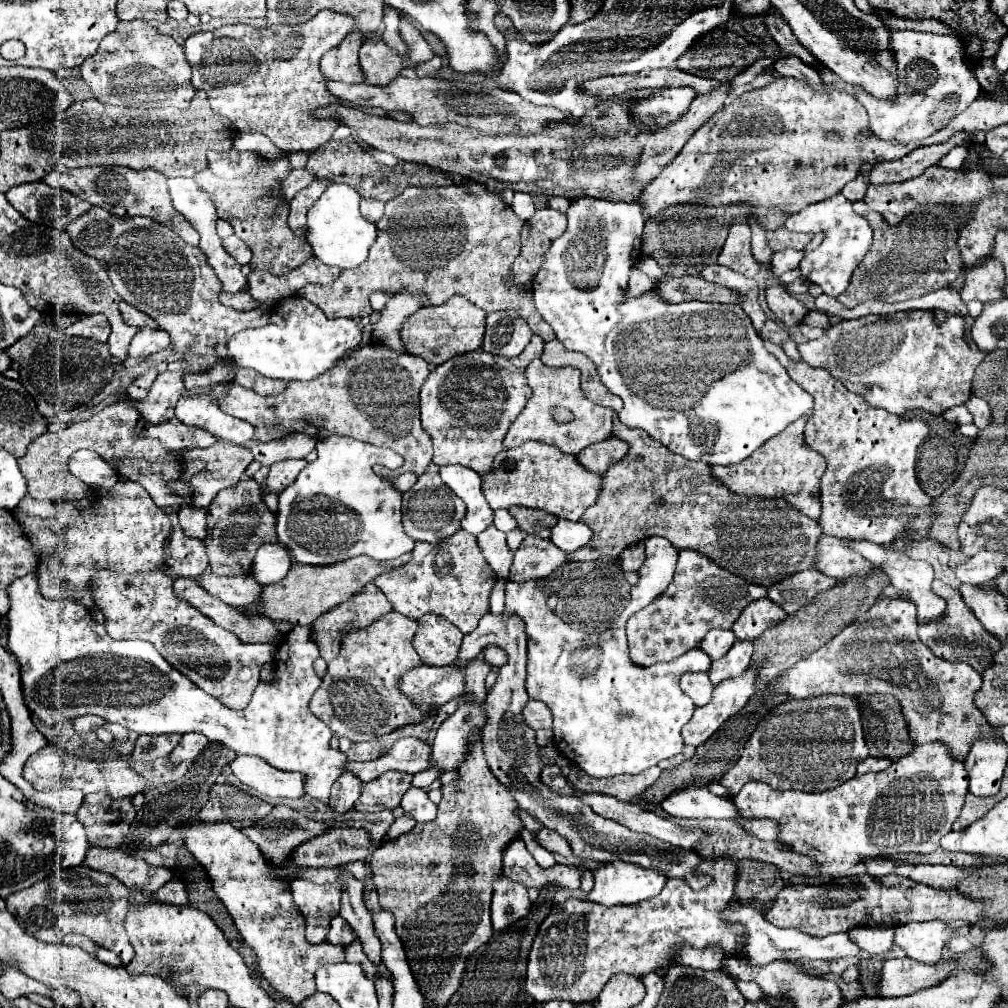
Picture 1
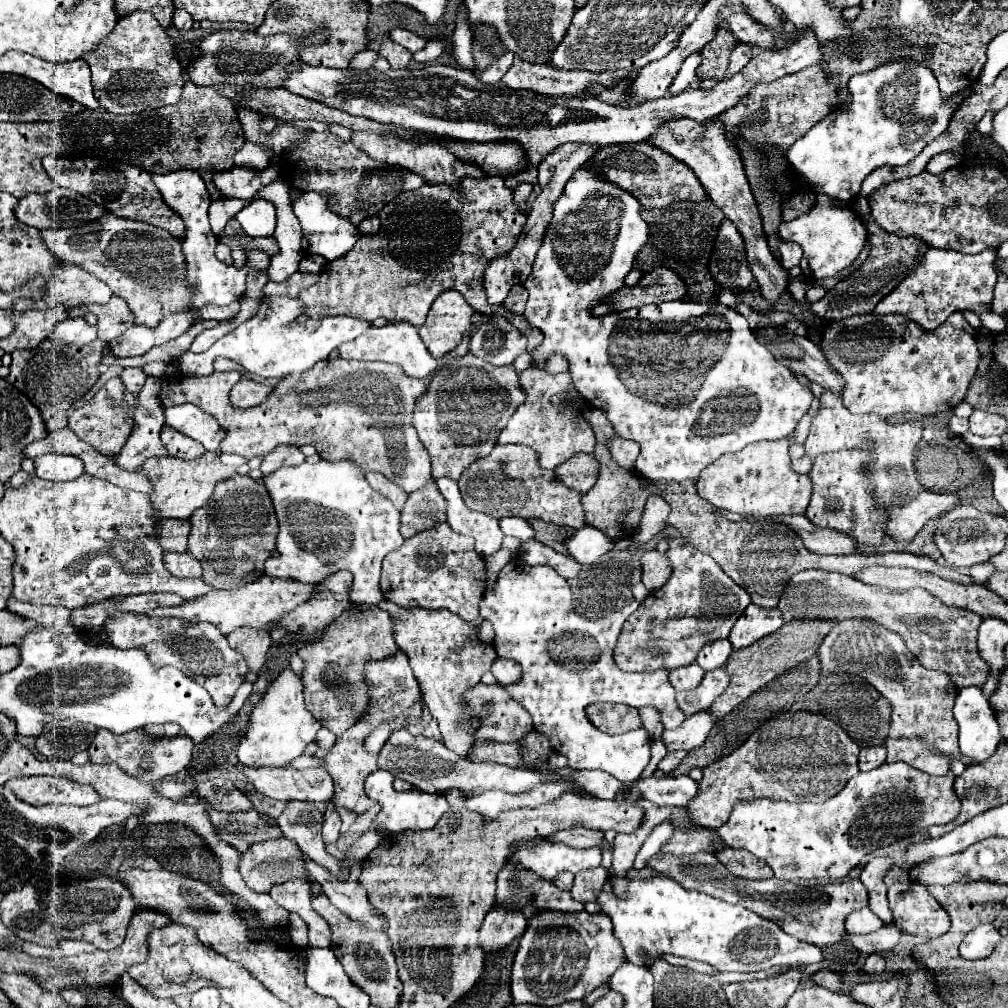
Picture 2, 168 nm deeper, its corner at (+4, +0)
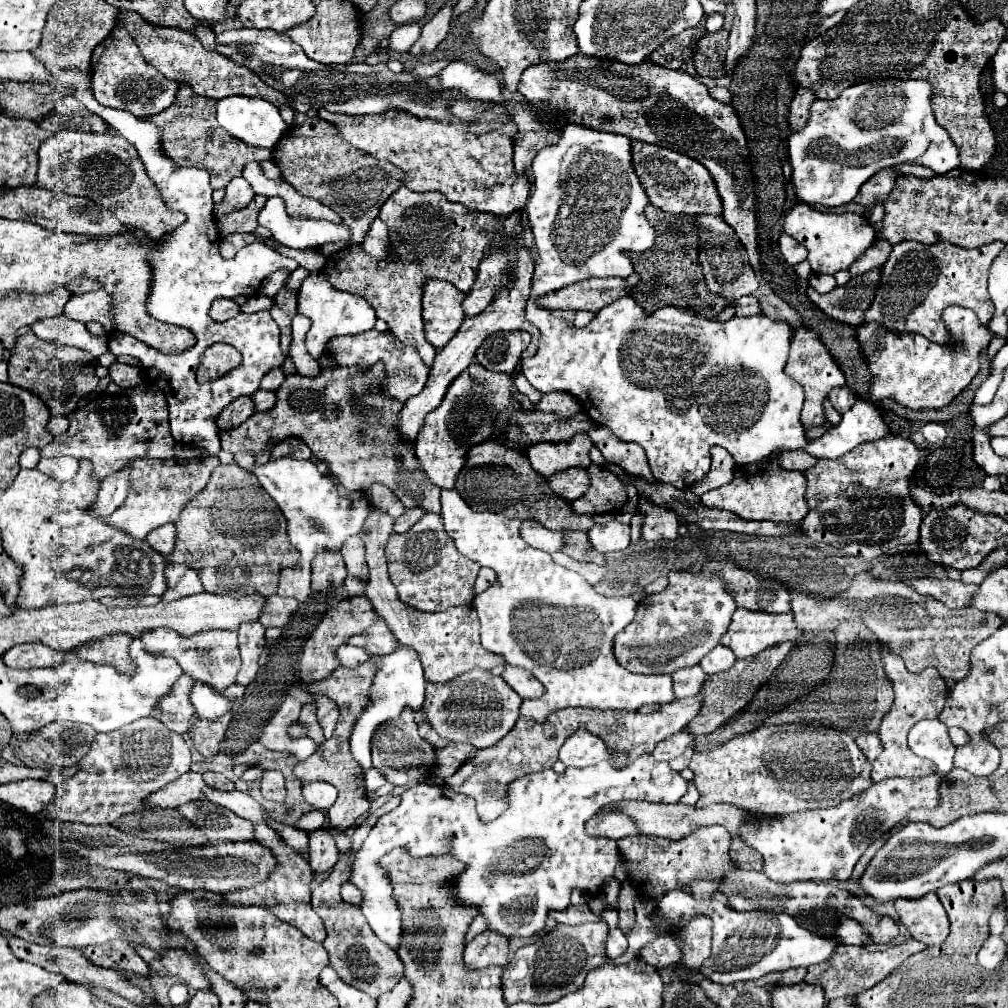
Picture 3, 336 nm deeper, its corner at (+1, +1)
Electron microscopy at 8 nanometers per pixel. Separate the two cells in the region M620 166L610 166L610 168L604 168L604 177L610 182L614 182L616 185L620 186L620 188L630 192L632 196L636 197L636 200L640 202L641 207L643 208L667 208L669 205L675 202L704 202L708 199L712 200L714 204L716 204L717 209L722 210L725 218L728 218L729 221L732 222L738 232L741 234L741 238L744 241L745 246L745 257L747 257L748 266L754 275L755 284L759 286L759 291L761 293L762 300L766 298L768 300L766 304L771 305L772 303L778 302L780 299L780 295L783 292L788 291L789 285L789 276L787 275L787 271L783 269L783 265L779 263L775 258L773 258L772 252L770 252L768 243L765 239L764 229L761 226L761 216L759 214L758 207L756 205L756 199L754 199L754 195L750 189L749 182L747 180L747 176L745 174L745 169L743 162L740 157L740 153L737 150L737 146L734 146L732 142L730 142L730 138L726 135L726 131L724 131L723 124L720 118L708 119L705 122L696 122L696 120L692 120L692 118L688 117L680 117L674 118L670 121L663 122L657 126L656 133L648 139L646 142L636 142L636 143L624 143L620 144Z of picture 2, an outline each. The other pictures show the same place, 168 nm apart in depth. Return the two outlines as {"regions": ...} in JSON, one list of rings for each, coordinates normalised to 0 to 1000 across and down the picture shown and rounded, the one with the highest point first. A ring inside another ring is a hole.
{"regions":[[[[683,116],[669,117],[654,123],[651,132],[645,135],[642,141],[687,167],[703,197],[710,202],[711,207],[716,208],[719,216],[722,216],[734,230],[742,264],[748,273],[749,282],[753,284],[754,296],[756,298],[760,296],[762,304],[772,300],[774,293],[782,289],[784,276],[777,263],[769,258],[764,250],[755,224],[750,197],[744,188],[734,152],[731,145],[728,145],[720,134],[715,118],[690,121]]],[[[644,141],[615,143],[615,165],[599,167],[599,176],[625,190],[638,206],[662,206],[670,200],[698,200],[703,197],[687,167]]]]}

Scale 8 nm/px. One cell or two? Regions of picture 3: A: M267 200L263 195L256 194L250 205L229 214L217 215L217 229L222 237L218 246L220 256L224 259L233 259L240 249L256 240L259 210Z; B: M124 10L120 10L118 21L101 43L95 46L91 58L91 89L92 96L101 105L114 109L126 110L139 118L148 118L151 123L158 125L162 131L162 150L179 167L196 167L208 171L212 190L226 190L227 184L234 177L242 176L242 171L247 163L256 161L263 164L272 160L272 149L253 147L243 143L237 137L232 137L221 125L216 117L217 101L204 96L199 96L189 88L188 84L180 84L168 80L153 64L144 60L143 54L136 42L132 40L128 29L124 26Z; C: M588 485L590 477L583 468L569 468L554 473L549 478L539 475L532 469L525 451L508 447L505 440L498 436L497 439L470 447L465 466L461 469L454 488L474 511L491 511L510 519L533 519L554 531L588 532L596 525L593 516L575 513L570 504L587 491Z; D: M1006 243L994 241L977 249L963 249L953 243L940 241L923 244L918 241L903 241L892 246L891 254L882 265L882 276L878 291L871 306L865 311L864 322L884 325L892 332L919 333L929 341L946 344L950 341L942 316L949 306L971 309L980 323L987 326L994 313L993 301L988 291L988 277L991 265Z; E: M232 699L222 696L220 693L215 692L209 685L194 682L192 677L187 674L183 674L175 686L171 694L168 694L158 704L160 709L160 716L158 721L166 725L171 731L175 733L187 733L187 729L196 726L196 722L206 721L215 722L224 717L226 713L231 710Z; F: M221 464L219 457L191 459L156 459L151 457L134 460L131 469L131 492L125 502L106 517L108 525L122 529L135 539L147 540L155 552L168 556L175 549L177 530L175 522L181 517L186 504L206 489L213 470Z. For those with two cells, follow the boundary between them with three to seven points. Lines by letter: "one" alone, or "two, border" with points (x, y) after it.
A: two, border (254, 233), (233, 232), (222, 237)
B: two, border (180, 84), (176, 90), (173, 102), (166, 108), (147, 117)
C: two, border (547, 478), (546, 481), (550, 488), (558, 496), (569, 502)
D: one
E: two, border (194, 682), (188, 695), (193, 708), (193, 716), (189, 723), (191, 726)
F: two, border (173, 523), (167, 522), (156, 526), (145, 539)

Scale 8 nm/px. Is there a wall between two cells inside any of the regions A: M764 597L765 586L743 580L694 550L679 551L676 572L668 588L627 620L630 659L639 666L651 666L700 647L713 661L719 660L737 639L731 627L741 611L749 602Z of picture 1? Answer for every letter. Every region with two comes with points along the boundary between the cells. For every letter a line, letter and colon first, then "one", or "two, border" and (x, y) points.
A: two, border (730, 629), (722, 627), (710, 629), (700, 640), (699, 646)

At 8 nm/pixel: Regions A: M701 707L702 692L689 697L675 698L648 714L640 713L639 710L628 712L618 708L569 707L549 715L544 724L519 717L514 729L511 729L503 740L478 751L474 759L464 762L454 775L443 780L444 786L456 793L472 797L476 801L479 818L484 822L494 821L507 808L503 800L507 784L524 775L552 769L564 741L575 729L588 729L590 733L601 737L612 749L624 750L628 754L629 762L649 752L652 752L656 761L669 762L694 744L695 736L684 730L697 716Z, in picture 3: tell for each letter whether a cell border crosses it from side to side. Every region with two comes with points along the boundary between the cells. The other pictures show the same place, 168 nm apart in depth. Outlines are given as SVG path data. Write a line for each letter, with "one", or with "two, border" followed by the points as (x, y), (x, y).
A: two, border (683, 730), (681, 729), (665, 737), (652, 749), (652, 752)

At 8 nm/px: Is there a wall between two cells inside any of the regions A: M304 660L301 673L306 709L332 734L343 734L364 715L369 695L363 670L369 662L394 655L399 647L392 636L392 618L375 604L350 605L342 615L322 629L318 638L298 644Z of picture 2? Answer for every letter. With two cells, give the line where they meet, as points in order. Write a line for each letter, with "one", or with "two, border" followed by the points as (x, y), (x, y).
A: one

